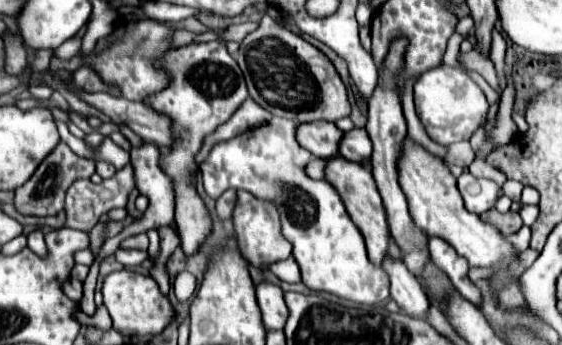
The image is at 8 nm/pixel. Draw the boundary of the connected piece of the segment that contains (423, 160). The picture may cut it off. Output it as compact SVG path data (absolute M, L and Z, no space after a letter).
M406 136L404 140L404 154L400 154L400 188L404 190L408 198L408 208L412 214L412 222L420 226L428 236L438 236L452 244L460 256L468 260L470 266L492 266L492 280L498 286L498 300L504 308L530 312L522 294L520 294L520 282L510 280L506 276L506 268L510 262L518 258L518 254L512 250L512 246L506 242L506 238L490 224L484 224L476 214L470 214L464 208L464 202L460 198L460 192L456 188L456 178L450 174L448 166L442 158L430 154L420 144L410 140Z

